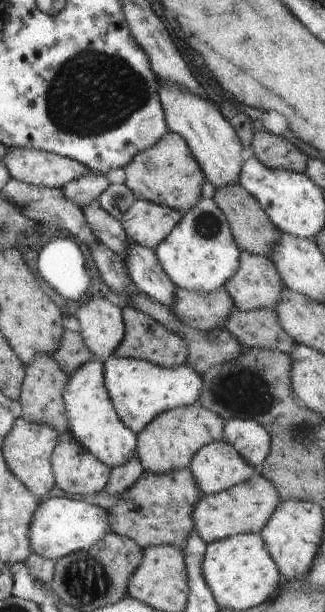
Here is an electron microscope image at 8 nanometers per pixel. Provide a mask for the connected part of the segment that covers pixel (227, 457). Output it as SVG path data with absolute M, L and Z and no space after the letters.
M222 440L199 448L191 458L189 470L197 480L202 495L229 490L235 484L259 473L258 469L249 466L241 458L233 446Z

